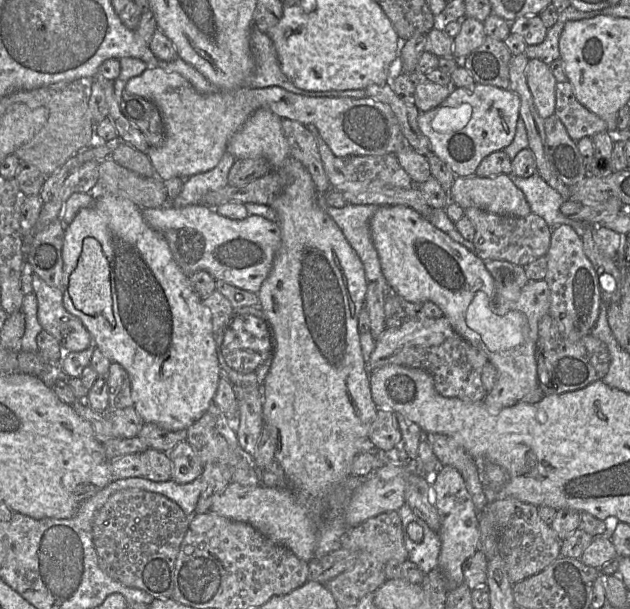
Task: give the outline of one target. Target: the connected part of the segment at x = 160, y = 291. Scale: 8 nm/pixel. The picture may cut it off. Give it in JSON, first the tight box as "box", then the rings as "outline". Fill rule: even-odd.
{"box":[62,194,223,431],"outline":[[[111,194],[92,195],[95,198],[93,204],[90,207],[81,209],[75,216],[74,220],[70,224],[65,226],[64,243],[62,248],[64,270],[62,278],[62,291],[64,307],[68,312],[81,320],[83,325],[92,336],[93,345],[99,348],[101,352],[112,362],[119,363],[127,371],[131,381],[131,392],[134,402],[134,408],[138,415],[143,419],[144,423],[154,423],[164,429],[171,431],[178,431],[183,429],[187,430],[194,422],[199,420],[205,414],[210,405],[213,403],[219,380],[223,376],[219,361],[220,339],[214,335],[210,310],[203,304],[203,300],[195,292],[189,276],[183,273],[183,271],[174,260],[166,239],[161,233],[151,228],[145,222],[142,215],[142,210],[136,204],[134,204],[129,199]],[[87,237],[94,238],[100,243],[102,251],[109,262],[110,282],[113,299],[113,313],[115,317],[114,326],[112,326],[109,321],[102,315],[87,315],[78,310],[74,306],[69,295],[68,286],[70,275],[77,266],[82,251],[83,241]]]}

